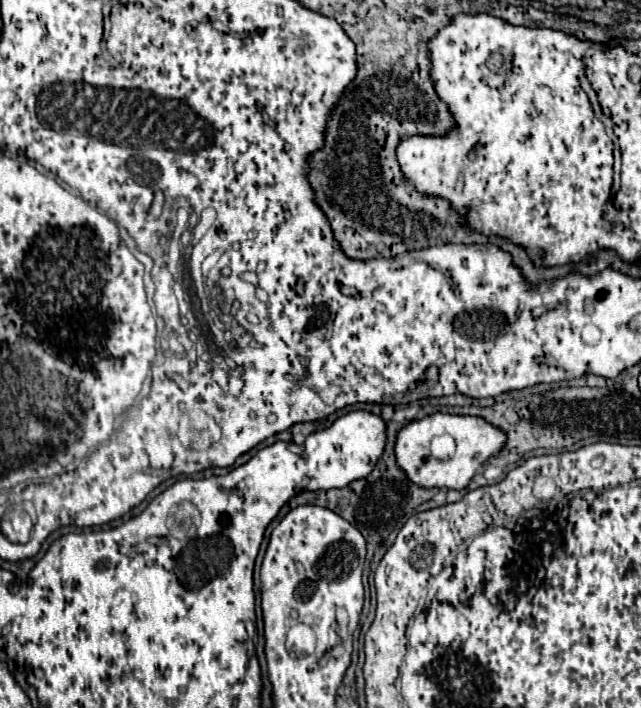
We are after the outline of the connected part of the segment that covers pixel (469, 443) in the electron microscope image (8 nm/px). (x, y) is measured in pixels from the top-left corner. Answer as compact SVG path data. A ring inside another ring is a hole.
M432 414L422 420L414 420L406 424L396 438L396 460L398 466L404 468L408 478L416 482L422 488L452 488L452 490L464 490L472 476L478 472L478 468L492 456L496 456L506 442L504 430L492 426L490 422L484 422L480 416L460 416L460 414ZM438 434L450 434L456 440L456 456L452 460L438 460L430 454L430 440Z

